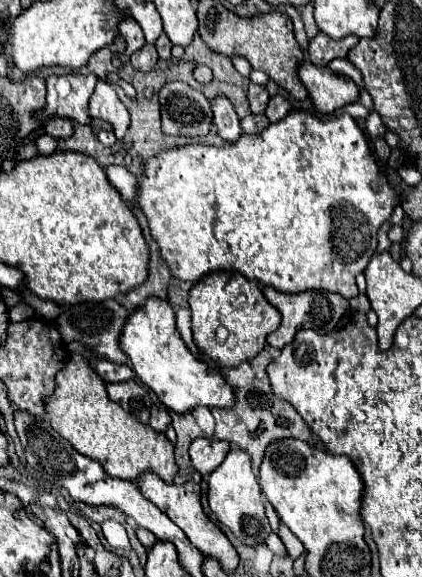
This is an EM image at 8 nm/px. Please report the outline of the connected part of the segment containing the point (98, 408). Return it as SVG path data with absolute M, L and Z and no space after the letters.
M71 353L67 357L65 369L57 373L55 393L49 397L45 407L51 427L81 455L99 461L111 477L135 481L143 471L153 471L165 483L173 483L177 475L173 443L165 437L165 433L153 431L149 425L133 419L127 411L113 403L107 397L105 383L99 375L95 375L83 355Z

